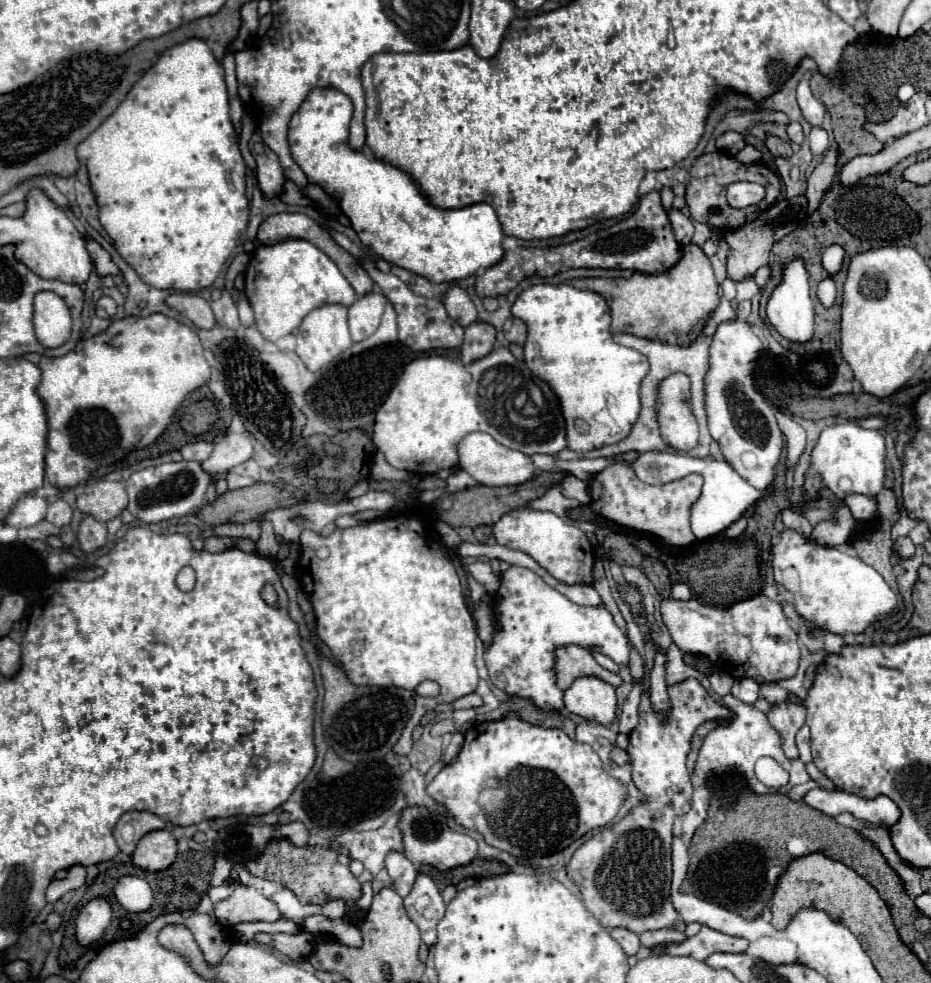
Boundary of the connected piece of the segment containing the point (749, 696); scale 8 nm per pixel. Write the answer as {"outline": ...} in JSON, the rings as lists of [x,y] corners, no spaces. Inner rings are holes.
{"outline":[[[737,679],[733,689],[731,689],[731,695],[743,703],[749,703],[753,705],[757,699],[759,699],[759,683],[753,681],[753,679]]]}

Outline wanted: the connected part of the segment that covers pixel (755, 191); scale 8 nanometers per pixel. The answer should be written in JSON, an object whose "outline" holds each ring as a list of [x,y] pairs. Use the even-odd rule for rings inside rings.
{"outline":[[[731,183],[727,187],[727,201],[731,207],[741,209],[741,207],[749,207],[755,205],[763,199],[765,195],[761,193],[761,189],[755,183]]]}

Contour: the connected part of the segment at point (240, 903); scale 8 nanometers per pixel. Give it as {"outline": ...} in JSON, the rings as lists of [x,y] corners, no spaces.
{"outline":[[[237,885],[235,893],[229,899],[219,901],[215,905],[215,915],[217,923],[229,929],[245,921],[277,921],[279,909],[271,899],[263,897],[257,889],[247,885]]]}

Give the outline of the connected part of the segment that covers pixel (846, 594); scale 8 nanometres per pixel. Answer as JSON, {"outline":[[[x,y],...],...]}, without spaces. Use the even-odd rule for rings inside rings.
{"outline":[[[791,529],[781,531],[781,539],[771,547],[771,555],[779,597],[793,605],[811,631],[821,629],[835,635],[863,633],[877,617],[897,609],[897,595],[859,557],[851,557],[835,547],[817,545]]]}

